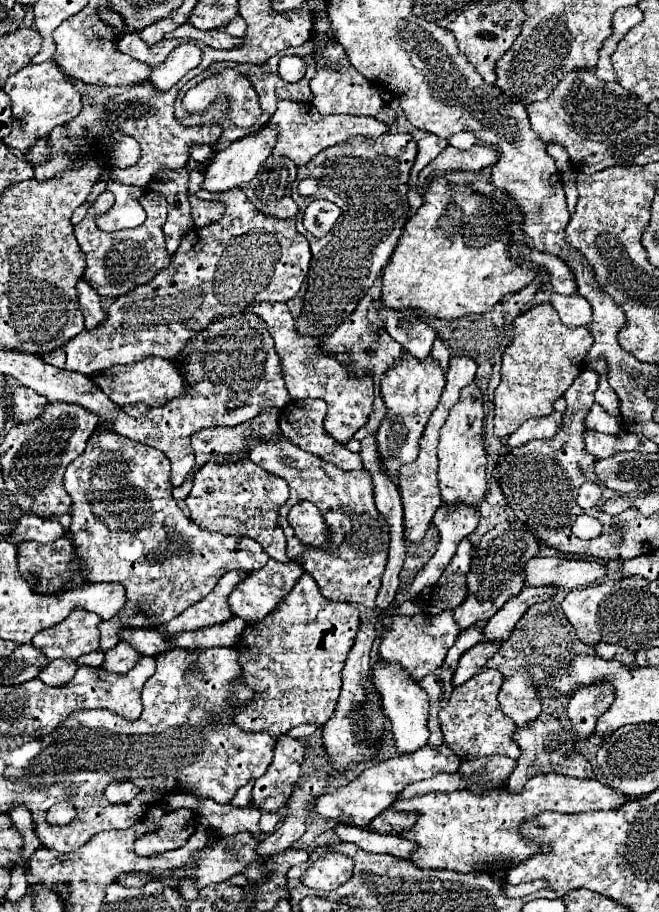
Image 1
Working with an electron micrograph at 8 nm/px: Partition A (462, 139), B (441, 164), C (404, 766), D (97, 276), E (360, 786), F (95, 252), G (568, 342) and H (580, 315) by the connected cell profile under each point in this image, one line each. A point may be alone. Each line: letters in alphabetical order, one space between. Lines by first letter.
A
B
C E
D F
G
H

